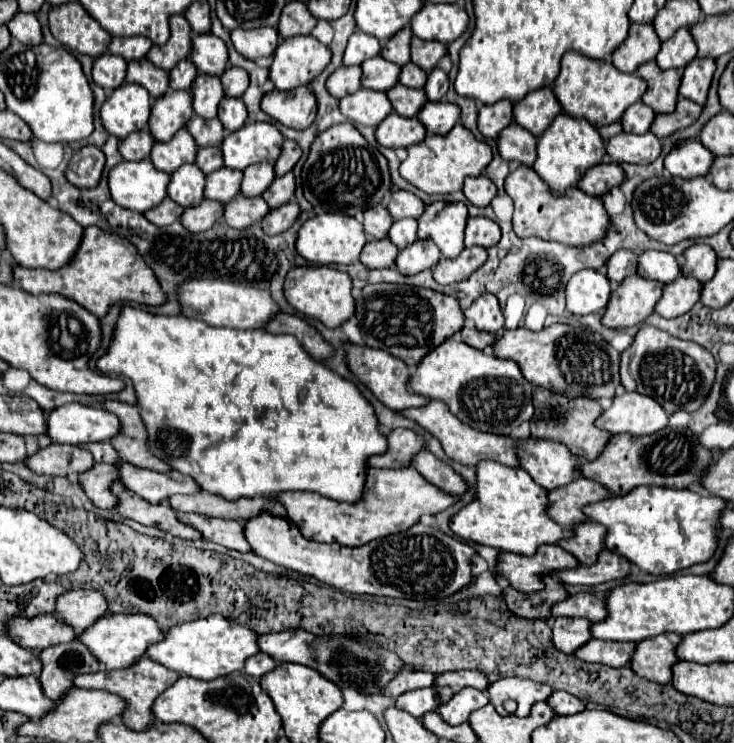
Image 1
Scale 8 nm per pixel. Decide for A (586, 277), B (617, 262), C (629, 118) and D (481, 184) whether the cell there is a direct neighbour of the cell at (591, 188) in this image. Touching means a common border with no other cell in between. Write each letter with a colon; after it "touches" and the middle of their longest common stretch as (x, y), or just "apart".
A: apart
B: apart
C: apart
D: apart

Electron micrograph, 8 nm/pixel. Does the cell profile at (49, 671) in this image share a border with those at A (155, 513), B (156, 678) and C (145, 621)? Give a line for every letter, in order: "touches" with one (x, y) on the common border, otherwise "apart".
A: apart
B: touches (83, 673)
C: touches (89, 651)

